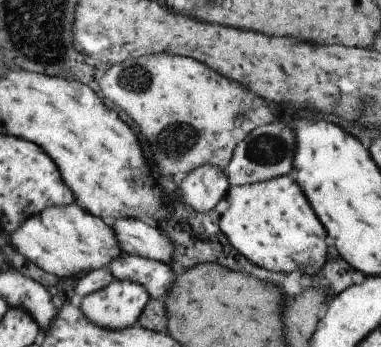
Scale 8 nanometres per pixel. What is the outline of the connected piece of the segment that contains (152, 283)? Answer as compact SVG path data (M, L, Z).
M121 254L109 264L111 274L120 281L133 281L144 286L151 299L162 299L173 286L176 278L167 263Z

